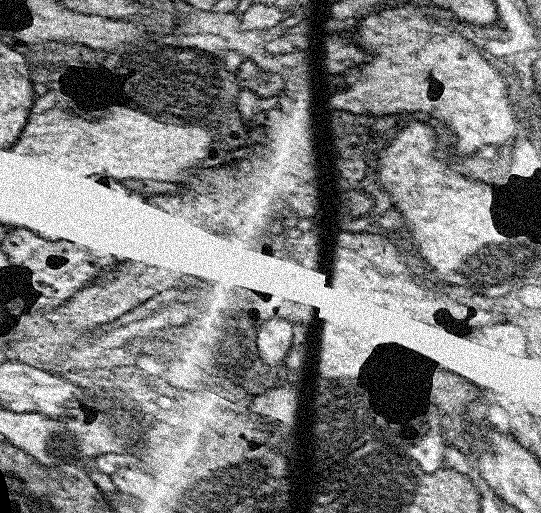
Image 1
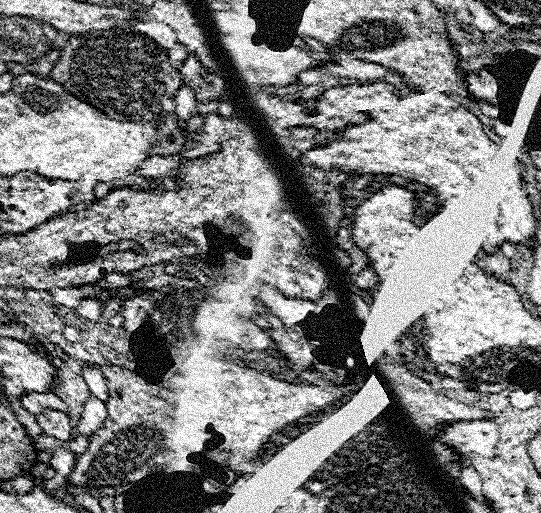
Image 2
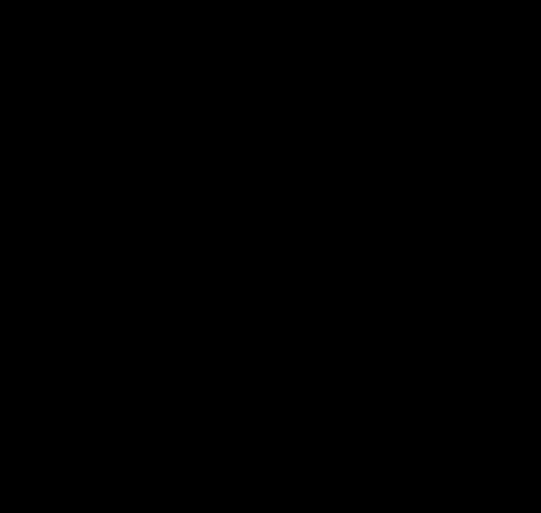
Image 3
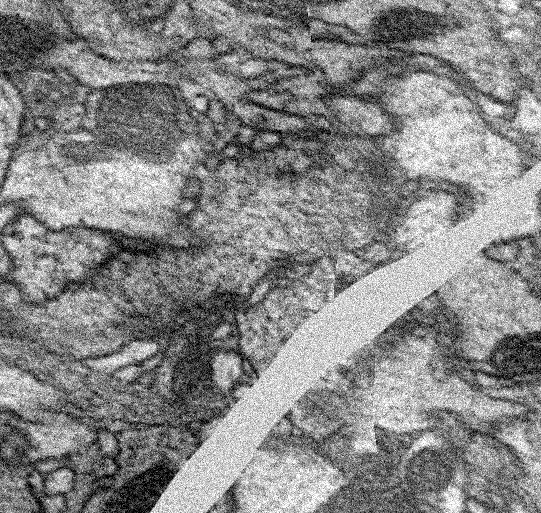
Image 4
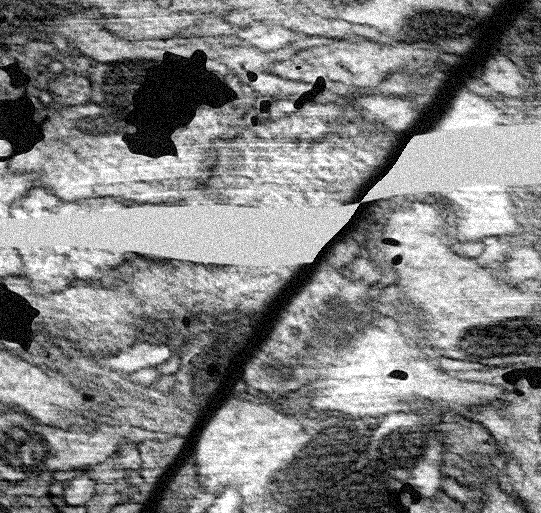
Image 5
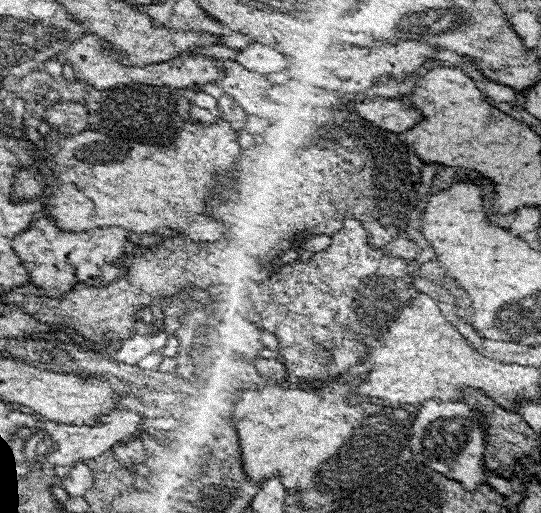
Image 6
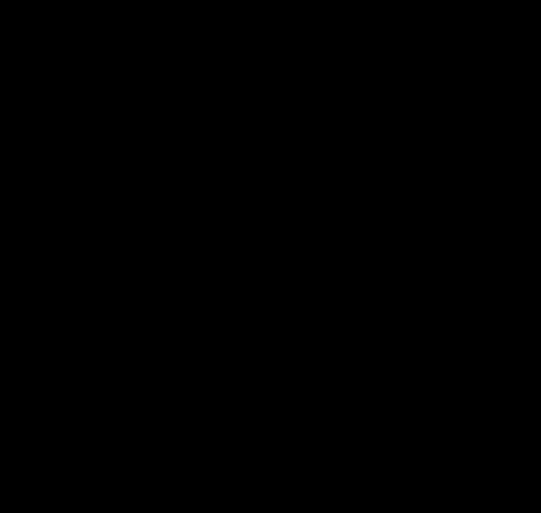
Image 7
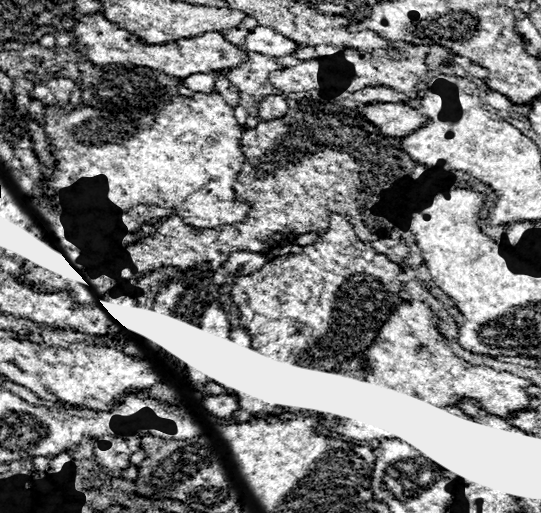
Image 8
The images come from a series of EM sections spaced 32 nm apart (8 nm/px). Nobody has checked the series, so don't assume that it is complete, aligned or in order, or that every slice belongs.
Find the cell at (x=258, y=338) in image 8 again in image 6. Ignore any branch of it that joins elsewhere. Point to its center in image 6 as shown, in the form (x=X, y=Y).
(x=327, y=311)

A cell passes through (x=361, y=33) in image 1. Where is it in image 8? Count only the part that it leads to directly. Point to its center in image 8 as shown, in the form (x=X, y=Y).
(x=461, y=135)

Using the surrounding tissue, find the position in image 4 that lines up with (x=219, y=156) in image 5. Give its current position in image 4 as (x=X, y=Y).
(x=202, y=186)

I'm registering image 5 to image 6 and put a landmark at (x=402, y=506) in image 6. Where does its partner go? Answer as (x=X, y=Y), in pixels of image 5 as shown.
(x=359, y=512)

